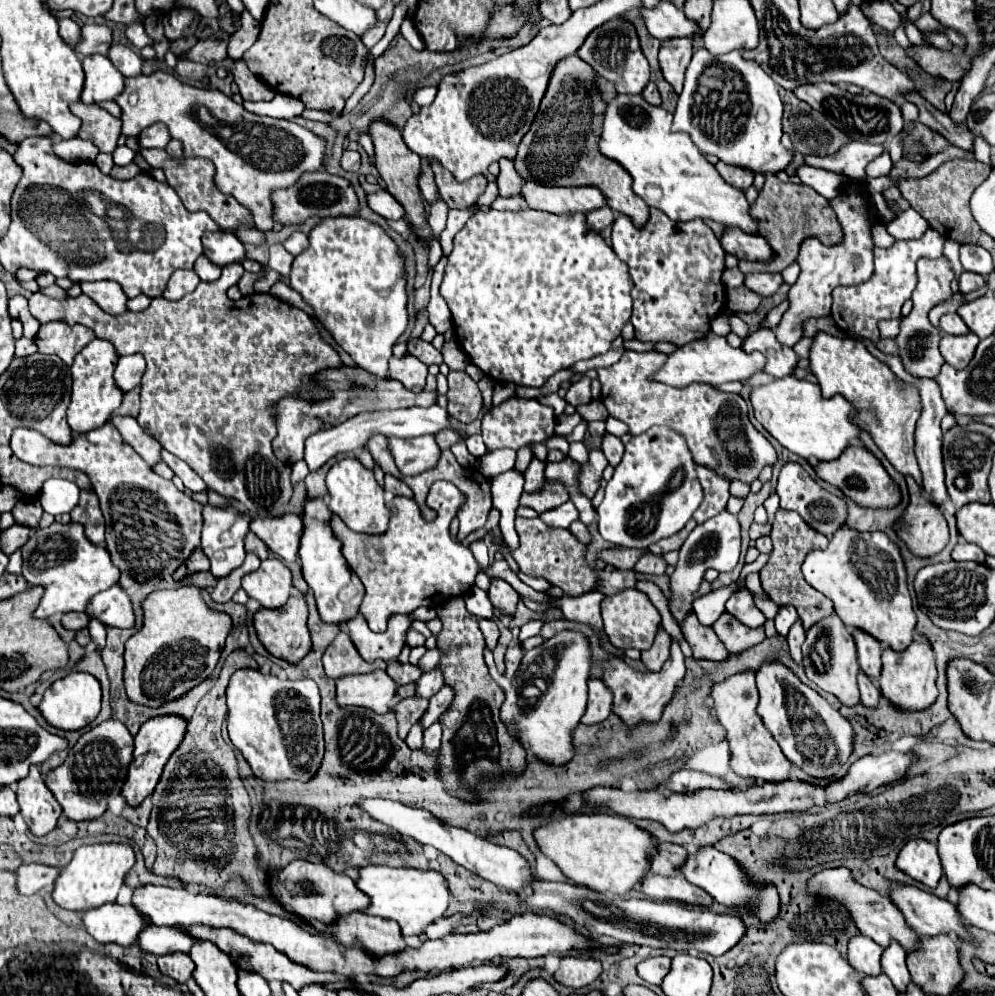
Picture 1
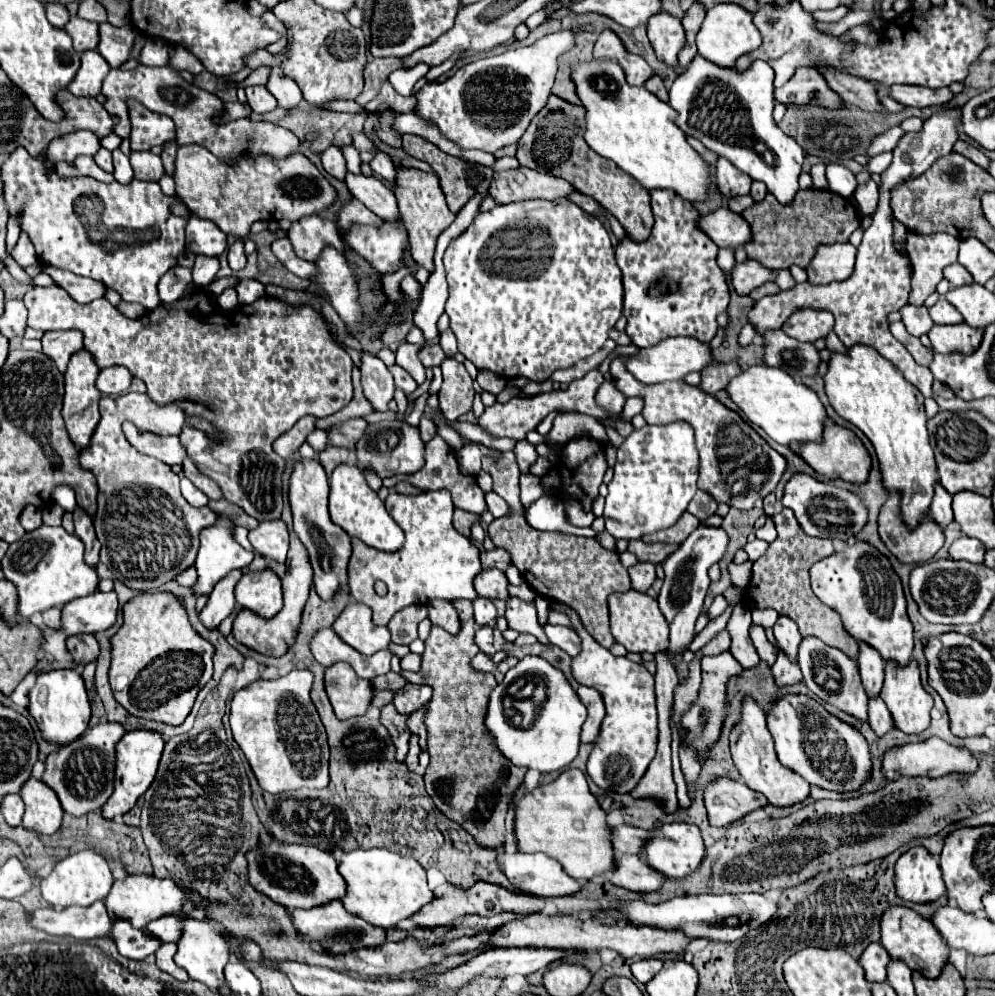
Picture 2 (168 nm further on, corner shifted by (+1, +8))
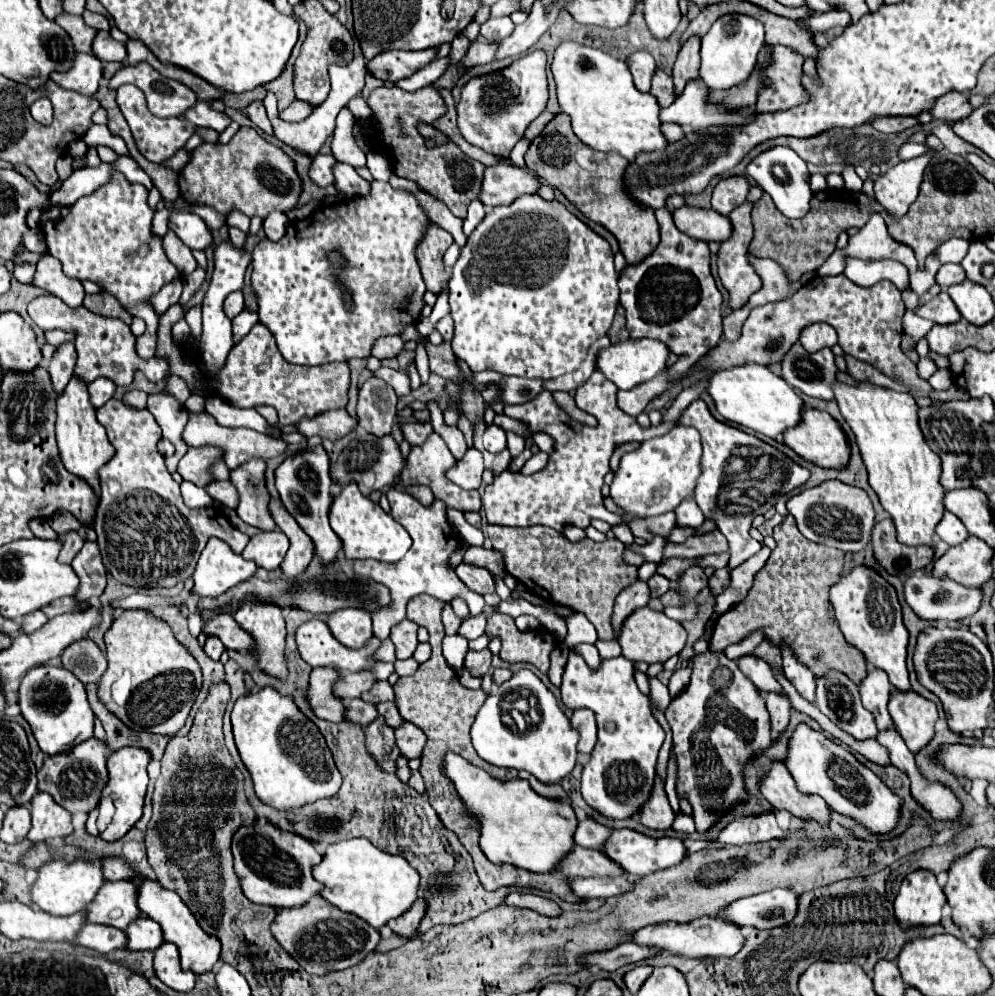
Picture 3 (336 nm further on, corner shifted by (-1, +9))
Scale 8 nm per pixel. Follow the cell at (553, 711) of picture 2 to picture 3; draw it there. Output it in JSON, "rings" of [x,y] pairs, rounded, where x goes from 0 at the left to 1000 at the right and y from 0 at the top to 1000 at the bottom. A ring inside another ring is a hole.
{"rings":[[[522,673],[514,683],[504,687],[499,697],[487,703],[475,727],[475,749],[483,763],[504,771],[528,773],[548,787],[562,787],[574,777],[580,743],[582,737],[574,731],[564,709],[560,709],[558,699],[534,673]],[[520,703],[530,703],[530,715],[522,715],[526,709],[518,709]],[[508,719],[516,725],[508,725]]]}

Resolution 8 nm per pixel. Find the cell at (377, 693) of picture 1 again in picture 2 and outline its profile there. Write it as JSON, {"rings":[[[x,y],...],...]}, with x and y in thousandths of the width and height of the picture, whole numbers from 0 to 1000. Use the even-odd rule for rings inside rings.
{"rings":[[[339,666],[327,672],[327,694],[341,722],[367,718],[375,702],[373,682],[367,684],[355,676],[353,668]]]}

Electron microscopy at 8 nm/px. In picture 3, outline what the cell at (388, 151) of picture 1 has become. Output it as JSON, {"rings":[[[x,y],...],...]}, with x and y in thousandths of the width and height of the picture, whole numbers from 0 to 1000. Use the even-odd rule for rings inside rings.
{"rings":[[[433,225],[429,237],[425,239],[425,245],[421,245],[419,249],[419,261],[425,273],[427,287],[431,293],[439,297],[449,291],[449,283],[453,279],[445,265],[445,255],[453,247],[453,243],[455,239],[451,233],[447,233],[439,225]]]}

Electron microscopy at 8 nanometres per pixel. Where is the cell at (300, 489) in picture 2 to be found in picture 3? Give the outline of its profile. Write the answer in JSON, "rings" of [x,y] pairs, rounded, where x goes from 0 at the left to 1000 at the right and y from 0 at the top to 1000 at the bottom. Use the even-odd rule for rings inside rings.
{"rings":[[[325,448],[305,450],[303,454],[288,458],[280,470],[276,472],[276,486],[280,492],[280,498],[284,502],[284,508],[288,514],[298,522],[298,526],[313,538],[317,546],[317,556],[325,564],[333,564],[339,560],[343,552],[343,542],[337,538],[337,534],[331,528],[331,506],[333,506],[333,488],[335,482],[331,480],[331,458]]]}

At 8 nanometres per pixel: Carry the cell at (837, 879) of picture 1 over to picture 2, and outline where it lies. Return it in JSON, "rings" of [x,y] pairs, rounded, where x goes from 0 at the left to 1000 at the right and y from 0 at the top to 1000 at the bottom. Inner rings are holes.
{"rings":[[[895,909],[885,919],[883,929],[885,929],[885,949],[891,953],[895,961],[910,965],[916,973],[926,975],[932,981],[942,981],[946,977],[946,971],[954,963],[954,951],[946,943],[944,935],[932,923],[928,923],[914,911]]]}

